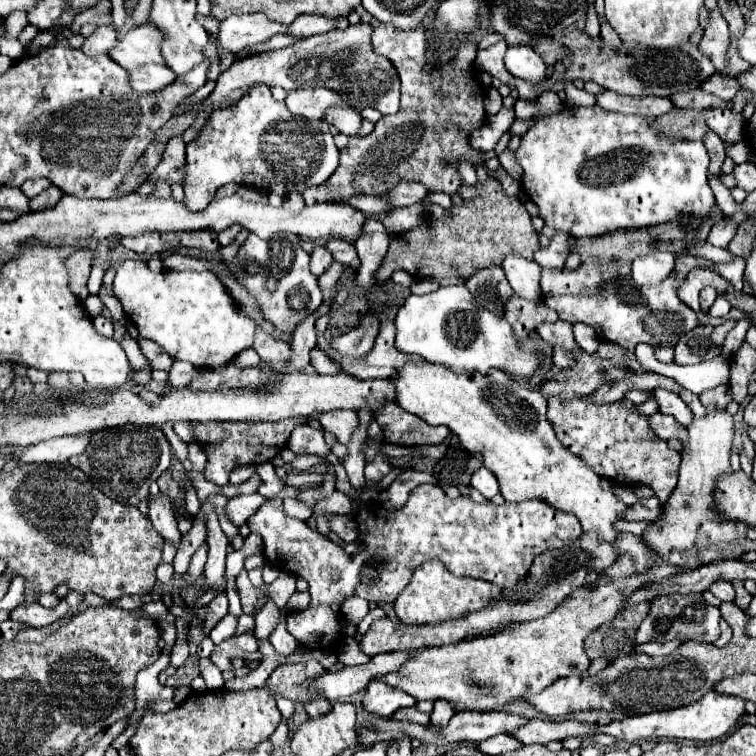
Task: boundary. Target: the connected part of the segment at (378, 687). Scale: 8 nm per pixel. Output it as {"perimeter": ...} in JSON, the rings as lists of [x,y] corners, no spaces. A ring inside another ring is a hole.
{"perimeter":[[[373,679],[367,687],[361,703],[363,703],[365,711],[375,713],[375,715],[385,717],[385,719],[391,719],[391,715],[397,709],[415,705],[415,699],[411,695],[407,695],[405,691],[401,691],[401,689],[389,687],[387,683],[383,683],[379,679]]]}

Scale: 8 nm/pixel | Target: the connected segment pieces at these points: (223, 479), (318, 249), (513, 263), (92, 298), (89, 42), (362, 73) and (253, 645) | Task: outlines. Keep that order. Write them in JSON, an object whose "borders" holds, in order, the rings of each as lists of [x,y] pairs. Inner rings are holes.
{"borders":[[[[285,419],[277,423],[251,423],[251,421],[239,421],[239,423],[195,423],[195,433],[199,435],[199,443],[207,453],[207,465],[205,465],[205,479],[225,487],[229,485],[229,473],[239,465],[261,464],[271,461],[285,445],[291,435],[291,431],[301,425],[301,419]]],[[[317,243],[315,249],[313,249],[313,253],[311,253],[311,273],[317,275],[317,277],[323,275],[323,273],[329,269],[331,261],[333,261],[333,257],[331,257],[331,253],[325,249],[325,245]]],[[[507,255],[501,263],[509,285],[517,295],[523,295],[523,299],[541,299],[541,287],[539,287],[539,277],[541,277],[541,267],[535,261],[523,259],[519,255]]],[[[89,295],[89,297],[85,299],[85,309],[87,309],[87,313],[89,313],[91,317],[97,317],[97,315],[103,313],[103,301],[101,301],[97,295]]],[[[99,27],[89,37],[85,37],[85,43],[83,43],[81,51],[85,55],[107,53],[115,45],[115,41],[117,39],[115,39],[115,29],[113,27]]],[[[349,25],[345,31],[335,29],[323,35],[311,35],[305,39],[299,39],[295,45],[289,45],[285,49],[279,51],[271,51],[271,53],[259,53],[259,55],[251,55],[247,59],[235,61],[231,65],[231,69],[227,69],[225,73],[219,75],[217,79],[217,87],[215,91],[199,105],[197,111],[187,113],[187,115],[175,115],[173,119],[167,121],[167,125],[163,127],[161,133],[161,141],[167,143],[173,135],[181,135],[197,117],[197,113],[205,107],[205,105],[223,105],[227,107],[227,103],[237,103],[249,87],[261,83],[267,87],[279,85],[285,91],[289,89],[301,89],[301,87],[315,87],[317,83],[333,89],[339,97],[343,97],[353,109],[363,111],[367,107],[377,109],[381,115],[395,115],[399,111],[399,75],[395,71],[395,67],[381,55],[375,55],[371,49],[371,25]],[[317,59],[327,59],[333,63],[333,75],[327,79],[317,79]]],[[[241,635],[241,637],[235,637],[233,643],[245,651],[245,653],[255,653],[257,651],[257,639],[253,635]]]]}

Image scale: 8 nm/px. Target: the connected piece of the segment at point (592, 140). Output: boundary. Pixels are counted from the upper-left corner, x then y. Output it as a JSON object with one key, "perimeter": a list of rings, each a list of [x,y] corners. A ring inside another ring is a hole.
{"perimeter":[[[589,105],[589,107],[565,107],[563,111],[549,115],[545,119],[539,119],[521,139],[521,145],[517,149],[517,161],[523,167],[523,189],[527,191],[529,199],[539,207],[541,217],[545,219],[545,225],[555,227],[559,231],[565,231],[573,237],[595,237],[595,235],[603,235],[603,233],[611,233],[617,229],[639,229],[639,227],[649,227],[649,225],[659,225],[659,223],[667,223],[677,219],[683,213],[691,213],[691,215],[699,215],[699,217],[709,217],[711,209],[715,207],[715,197],[713,191],[707,183],[707,165],[709,165],[709,157],[707,157],[707,149],[703,145],[703,141],[675,141],[665,137],[655,125],[651,117],[637,117],[637,115],[623,115],[623,113],[615,113],[615,111],[607,111],[603,107],[597,105]]]}

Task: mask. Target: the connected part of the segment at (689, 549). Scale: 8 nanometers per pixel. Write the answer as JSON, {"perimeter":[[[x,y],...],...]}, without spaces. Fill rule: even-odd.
{"perimeter":[[[721,409],[721,411],[707,411],[705,417],[693,417],[693,423],[687,427],[689,443],[681,451],[681,467],[679,467],[679,483],[663,507],[661,517],[651,525],[651,529],[645,531],[643,541],[657,551],[659,555],[667,555],[671,549],[681,551],[691,567],[695,567],[695,555],[701,552],[703,547],[717,545],[717,543],[729,543],[735,539],[735,523],[733,521],[721,521],[713,511],[713,489],[715,481],[721,473],[731,473],[729,465],[729,449],[733,441],[733,417]]]}

